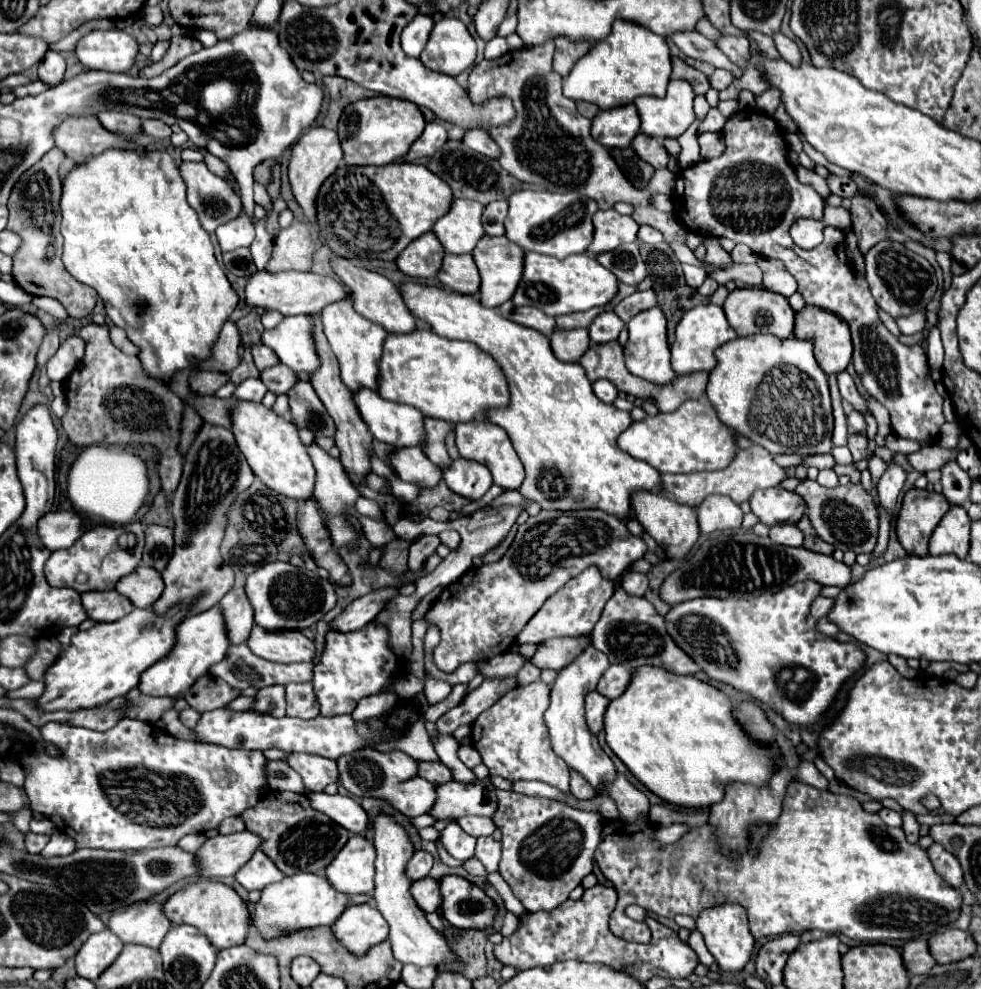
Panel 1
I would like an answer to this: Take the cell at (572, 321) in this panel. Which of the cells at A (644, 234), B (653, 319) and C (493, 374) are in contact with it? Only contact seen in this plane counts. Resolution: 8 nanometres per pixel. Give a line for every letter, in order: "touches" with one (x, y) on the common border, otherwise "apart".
A: apart
B: apart
C: apart

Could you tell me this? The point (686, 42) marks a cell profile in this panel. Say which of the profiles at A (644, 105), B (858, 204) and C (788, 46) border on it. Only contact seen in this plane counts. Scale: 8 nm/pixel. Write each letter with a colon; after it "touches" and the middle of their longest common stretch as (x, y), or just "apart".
A: apart
B: apart
C: apart

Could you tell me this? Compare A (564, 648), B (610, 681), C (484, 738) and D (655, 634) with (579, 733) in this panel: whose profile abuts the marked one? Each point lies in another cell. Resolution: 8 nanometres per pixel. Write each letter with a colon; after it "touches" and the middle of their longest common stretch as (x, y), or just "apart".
A: touches (575, 658)
B: touches (601, 676)
C: touches (549, 734)
D: touches (601, 652)

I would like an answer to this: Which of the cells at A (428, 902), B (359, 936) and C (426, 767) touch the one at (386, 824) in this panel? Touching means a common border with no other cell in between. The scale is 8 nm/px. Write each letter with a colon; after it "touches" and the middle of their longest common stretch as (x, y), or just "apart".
A: touches (415, 900)
B: touches (383, 918)
C: apart

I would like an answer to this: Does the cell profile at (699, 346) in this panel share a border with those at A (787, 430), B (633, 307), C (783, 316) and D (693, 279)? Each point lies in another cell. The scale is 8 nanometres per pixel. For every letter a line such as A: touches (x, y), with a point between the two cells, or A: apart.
A: touches (716, 349)
B: apart
C: touches (728, 321)
D: apart

